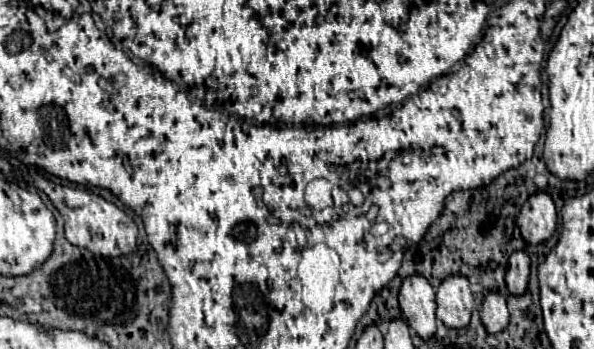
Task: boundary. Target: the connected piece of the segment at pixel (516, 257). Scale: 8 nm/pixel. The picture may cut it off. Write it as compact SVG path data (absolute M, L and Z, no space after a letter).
M515 251L509 259L509 267L505 273L507 291L511 295L523 295L529 279L529 257L525 251Z

